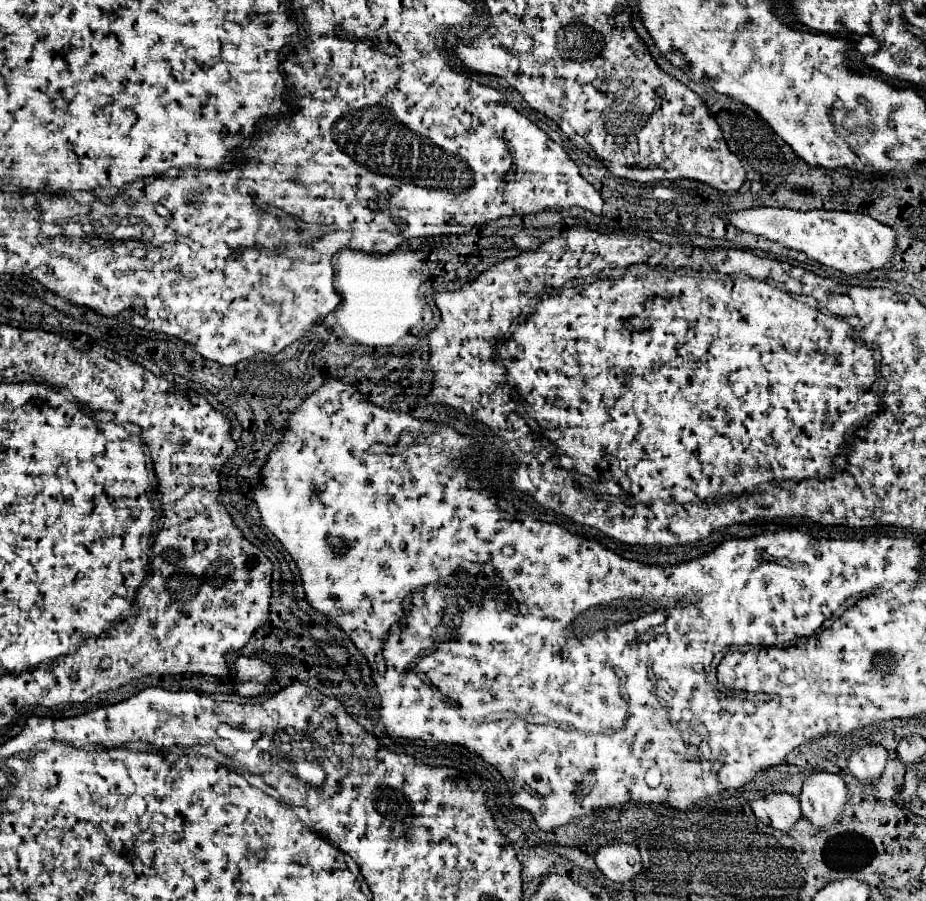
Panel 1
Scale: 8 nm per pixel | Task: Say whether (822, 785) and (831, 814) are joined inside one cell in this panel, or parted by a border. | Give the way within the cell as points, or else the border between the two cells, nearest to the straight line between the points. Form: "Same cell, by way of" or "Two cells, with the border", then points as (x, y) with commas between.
Same cell, by way of (827, 800)

